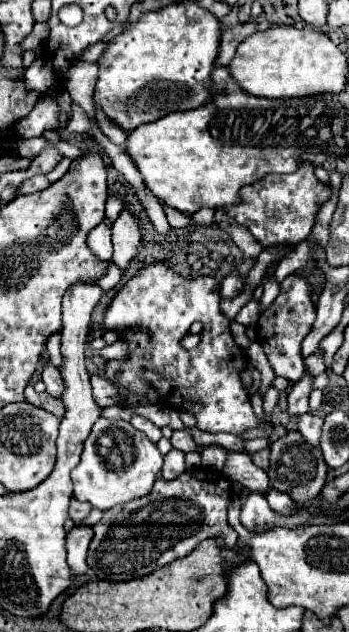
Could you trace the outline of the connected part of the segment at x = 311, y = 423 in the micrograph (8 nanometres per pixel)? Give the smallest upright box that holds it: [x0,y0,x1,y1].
[295,414,323,446]

